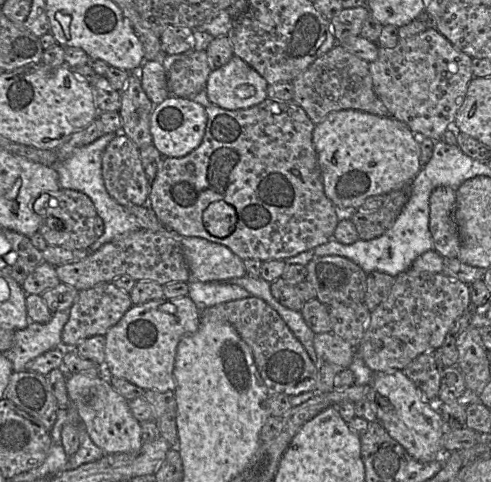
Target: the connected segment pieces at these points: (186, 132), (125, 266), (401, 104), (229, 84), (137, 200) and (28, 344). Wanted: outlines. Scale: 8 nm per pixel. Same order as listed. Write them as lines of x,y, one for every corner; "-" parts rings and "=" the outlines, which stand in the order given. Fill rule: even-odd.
170,95
156,105
150,118
150,133
154,146
165,157
184,157
203,141
207,125
206,107
193,99
=
140,228
122,234
102,245
84,259
56,266
55,269
62,283
72,286
78,291
112,282
122,275
128,275
136,282
154,281
162,286
172,282
188,282
190,280
190,271
181,245
177,241
177,234
167,228
159,232
=
429,28
399,39
393,48
379,47
378,57
369,63
369,68
374,91
388,108
390,116
406,123
414,133
421,133
433,140
442,140
449,124
454,124
468,85
474,77
471,62
472,57
454,47
437,29
=
234,55
227,64
211,71
206,92
212,104
228,110
238,110
250,108
264,101
268,97
268,86
267,81
253,67
=
117,133
102,158
105,187
120,205
146,205
150,180
141,162
137,145
124,133
=
70,309
55,312
47,323
31,321
26,328
14,332
12,347
3,352
12,362
13,371
25,371
29,361
62,346
62,331
69,313

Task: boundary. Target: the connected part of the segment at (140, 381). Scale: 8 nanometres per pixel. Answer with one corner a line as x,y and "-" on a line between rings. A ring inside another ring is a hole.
188,295
150,300
132,305
121,320
105,334
105,367
109,376
116,376
142,388
159,392
175,391
174,365
180,340
199,328
199,309

